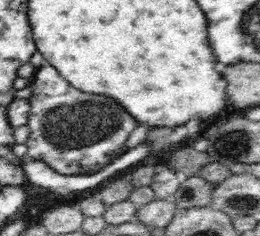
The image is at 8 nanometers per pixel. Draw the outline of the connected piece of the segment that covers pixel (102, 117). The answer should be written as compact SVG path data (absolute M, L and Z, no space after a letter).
M42 65L36 68L29 84L32 86L32 94L28 98L30 112L28 112L28 138L26 145L26 157L28 159L42 161L50 168L62 175L91 175L102 170L120 155L130 150L124 146L132 130L138 126L138 122L112 98L102 94L82 94L81 91L70 86L52 66Z

